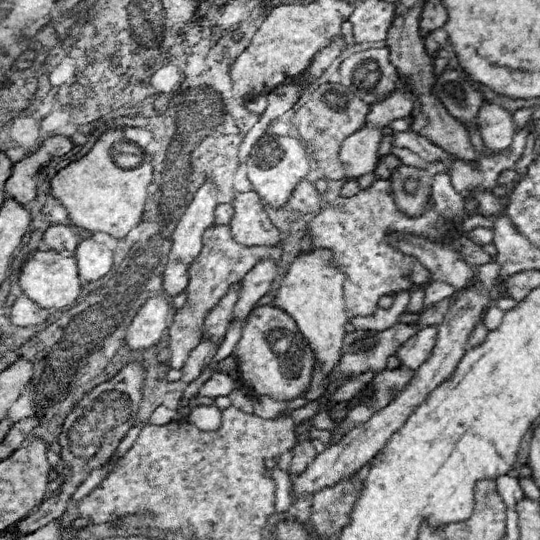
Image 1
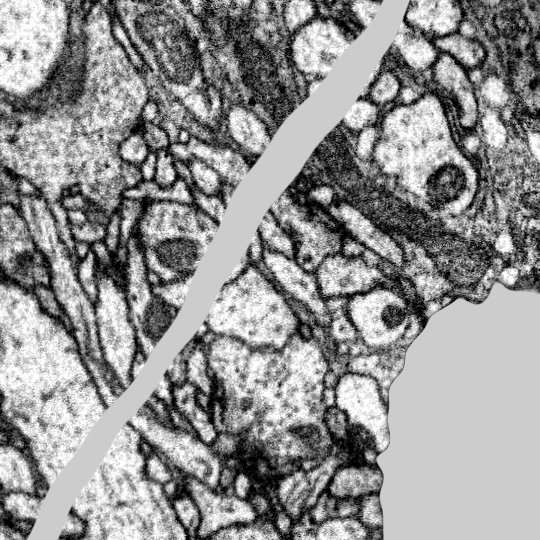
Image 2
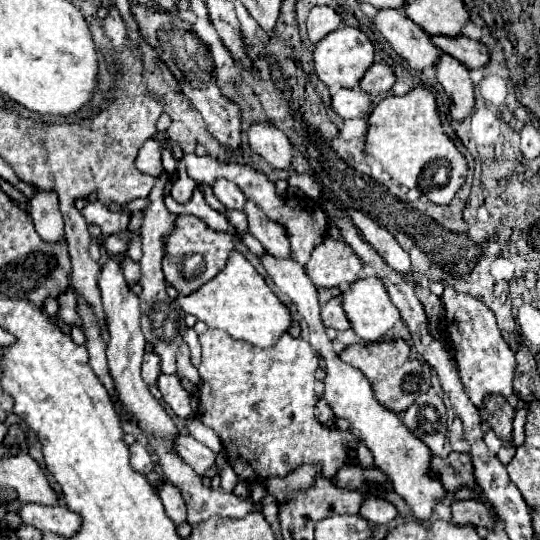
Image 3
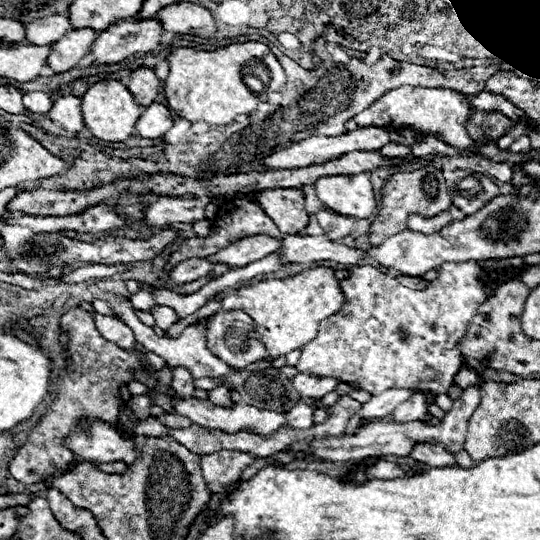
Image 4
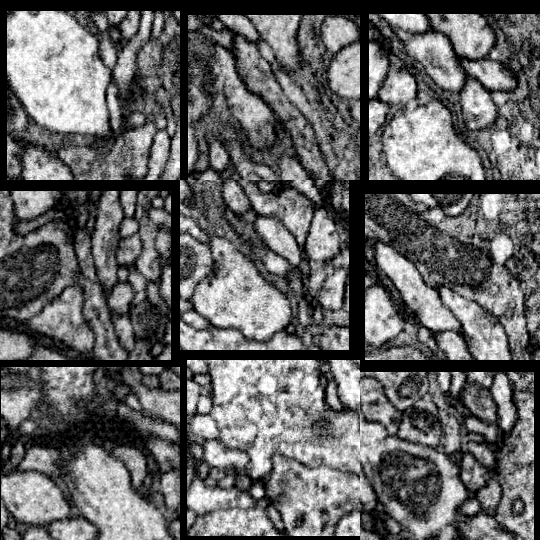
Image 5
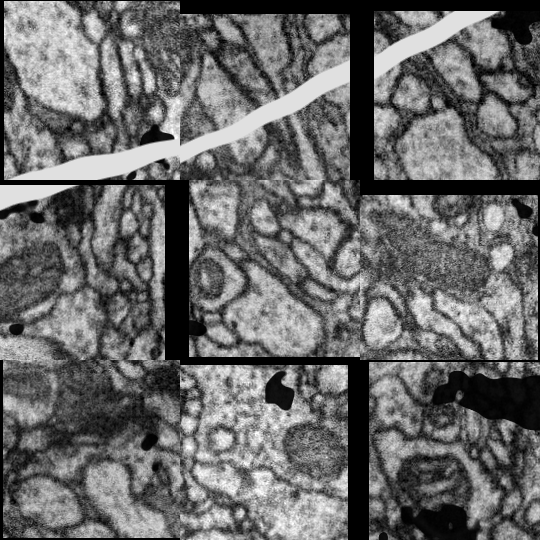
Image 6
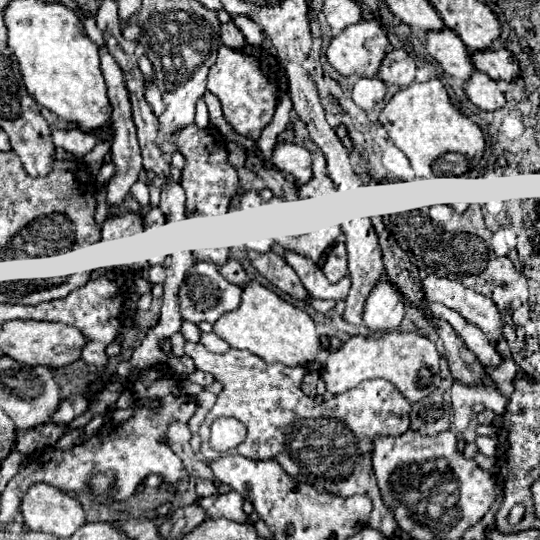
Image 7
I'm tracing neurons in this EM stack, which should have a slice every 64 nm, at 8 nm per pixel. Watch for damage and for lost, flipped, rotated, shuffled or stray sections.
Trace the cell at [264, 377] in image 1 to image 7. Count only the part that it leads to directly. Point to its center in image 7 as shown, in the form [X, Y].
[205, 295]

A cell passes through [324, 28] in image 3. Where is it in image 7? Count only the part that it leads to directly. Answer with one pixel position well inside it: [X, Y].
[340, 11]

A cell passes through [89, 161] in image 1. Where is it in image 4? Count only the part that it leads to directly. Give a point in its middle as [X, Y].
[210, 87]

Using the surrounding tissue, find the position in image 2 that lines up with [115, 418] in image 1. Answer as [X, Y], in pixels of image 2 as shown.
[165, 64]

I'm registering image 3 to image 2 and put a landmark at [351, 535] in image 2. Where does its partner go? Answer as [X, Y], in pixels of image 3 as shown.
[346, 532]

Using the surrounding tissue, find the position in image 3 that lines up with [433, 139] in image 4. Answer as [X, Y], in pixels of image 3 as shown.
[458, 361]

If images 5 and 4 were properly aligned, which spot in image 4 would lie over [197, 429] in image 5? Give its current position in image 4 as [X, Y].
[383, 412]

